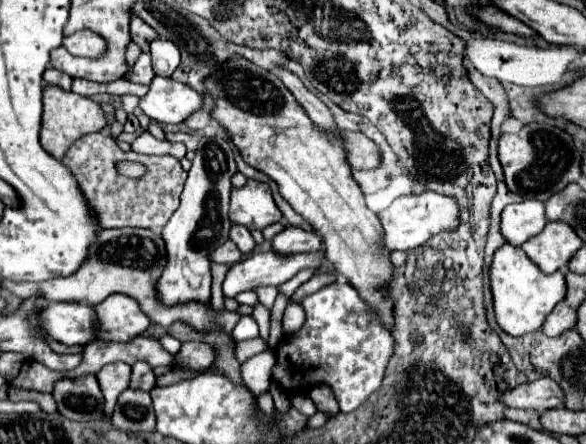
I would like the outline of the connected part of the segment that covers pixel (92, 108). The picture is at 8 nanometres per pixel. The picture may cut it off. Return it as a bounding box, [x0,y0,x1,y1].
[40,84,108,160]

